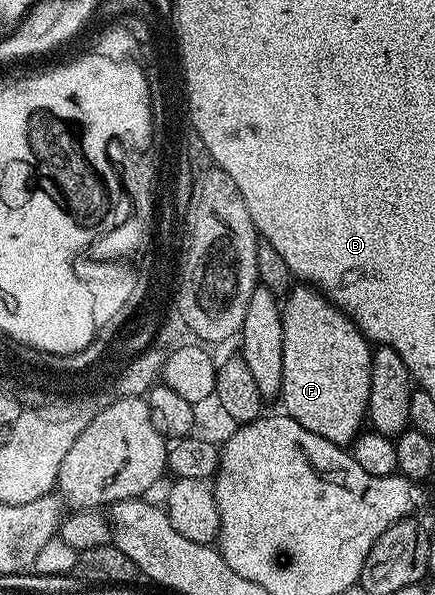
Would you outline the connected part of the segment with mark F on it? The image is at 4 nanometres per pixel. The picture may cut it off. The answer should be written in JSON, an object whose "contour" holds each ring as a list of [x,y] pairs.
{"contour":[[[296,284],[288,290],[282,302],[282,384],[278,395],[284,401],[283,413],[298,420],[306,432],[322,436],[336,446],[347,447],[356,441],[365,425],[370,400],[370,372],[372,351],[364,333],[356,327],[352,317],[329,302],[319,290],[308,284]]]}

